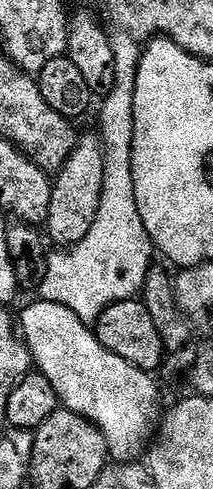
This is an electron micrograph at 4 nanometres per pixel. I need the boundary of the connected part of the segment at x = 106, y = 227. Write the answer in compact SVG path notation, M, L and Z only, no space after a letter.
M115 30L111 34L112 54L116 56L116 85L101 100L102 112L98 115L97 134L104 149L104 189L100 197L100 209L88 237L69 249L54 249L48 257L48 270L38 290L39 298L46 302L58 303L72 309L86 324L97 322L108 305L122 300L137 298L144 289L145 277L156 259L156 248L144 229L140 209L136 209L136 185L132 181L132 137L134 136L134 102L136 101L136 73L144 50L139 40L133 39L126 31Z

